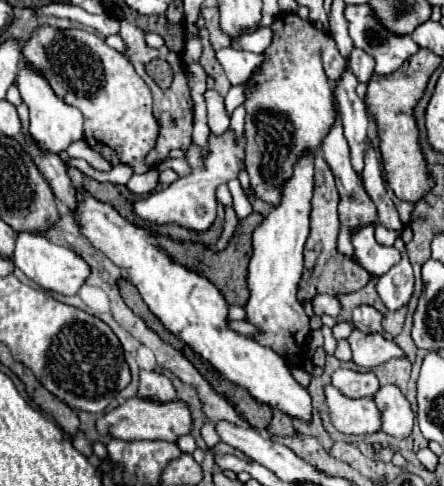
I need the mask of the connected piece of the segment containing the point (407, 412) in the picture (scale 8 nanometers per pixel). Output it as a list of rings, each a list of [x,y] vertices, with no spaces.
[[[381,387],[373,401],[381,413],[381,429],[387,435],[407,437],[413,427],[413,411],[405,395],[397,387]]]

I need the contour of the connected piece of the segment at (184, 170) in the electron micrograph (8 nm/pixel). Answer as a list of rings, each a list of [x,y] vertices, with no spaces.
[[[171,159],[171,161],[165,161],[165,163],[163,163],[163,169],[167,169],[167,167],[175,169],[175,171],[179,173],[179,177],[185,177],[185,175],[191,173],[191,167],[189,167],[189,163],[187,163],[185,159]]]

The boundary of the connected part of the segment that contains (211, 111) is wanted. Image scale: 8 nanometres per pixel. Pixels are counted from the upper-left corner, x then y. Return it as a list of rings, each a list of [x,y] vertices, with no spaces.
[[[209,89],[207,91],[207,123],[213,135],[223,135],[229,127],[229,115],[223,111],[223,97]]]

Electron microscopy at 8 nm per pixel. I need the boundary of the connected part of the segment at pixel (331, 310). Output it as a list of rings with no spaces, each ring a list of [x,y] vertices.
[[[315,295],[315,297],[313,297],[313,309],[315,309],[317,315],[327,313],[327,315],[331,315],[331,317],[337,317],[339,311],[341,311],[341,305],[339,305],[337,299],[331,297],[331,295]]]

